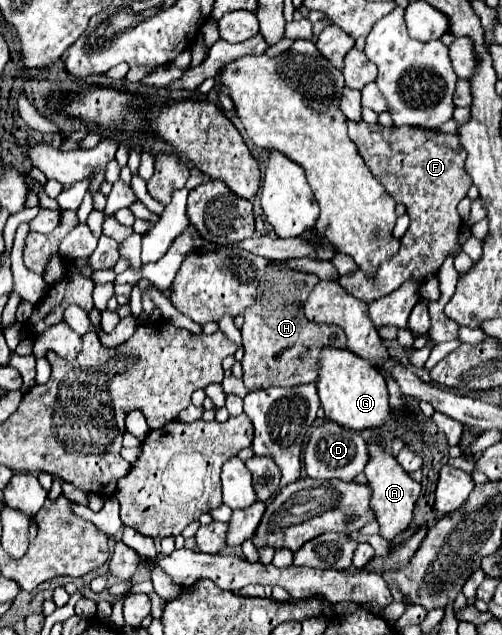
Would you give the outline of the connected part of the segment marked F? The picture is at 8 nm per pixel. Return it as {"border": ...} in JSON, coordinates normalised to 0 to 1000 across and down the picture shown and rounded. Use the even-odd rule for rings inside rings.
{"border":[[[691,189],[695,198],[695,214],[711,227],[715,243],[723,252],[735,258],[739,271],[747,280],[767,293],[767,299],[791,315],[811,324],[811,337],[819,343],[819,356],[811,359],[807,372],[799,375],[799,391],[791,403],[783,403],[775,413],[755,419],[755,428],[747,438],[727,435],[719,425],[695,435],[679,435],[683,454],[699,460],[703,466],[715,466],[727,476],[751,472],[755,466],[767,466],[783,457],[791,457],[807,441],[815,438],[835,438],[843,441],[851,428],[871,428],[882,409],[910,391],[910,375],[918,362],[918,343],[910,337],[910,321],[930,309],[934,293],[942,290],[938,280],[930,280],[926,271],[926,246],[930,239],[922,236],[914,214],[910,211],[886,211],[886,208],[863,208],[863,205],[843,205],[843,202],[823,202],[823,198],[779,198],[767,202],[759,195],[731,195],[731,192],[699,192]]]}

